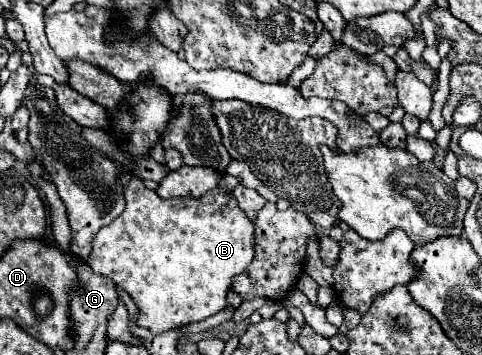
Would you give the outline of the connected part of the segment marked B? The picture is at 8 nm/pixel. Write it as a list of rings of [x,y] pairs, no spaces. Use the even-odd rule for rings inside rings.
[[[132,178],[124,192],[124,200],[124,212],[96,234],[88,264],[94,272],[112,278],[124,292],[132,296],[138,306],[136,326],[144,326],[154,334],[160,334],[164,330],[198,322],[224,310],[228,306],[226,292],[230,290],[232,278],[244,272],[254,256],[254,224],[244,210],[240,210],[234,192],[226,188],[214,188],[202,198],[166,200],[154,190],[146,188],[140,178]]]

